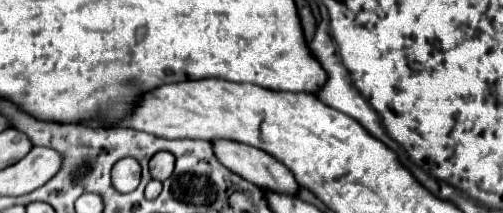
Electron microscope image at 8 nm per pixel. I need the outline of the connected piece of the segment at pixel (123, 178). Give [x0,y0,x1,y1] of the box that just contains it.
[113,158,141,192]

